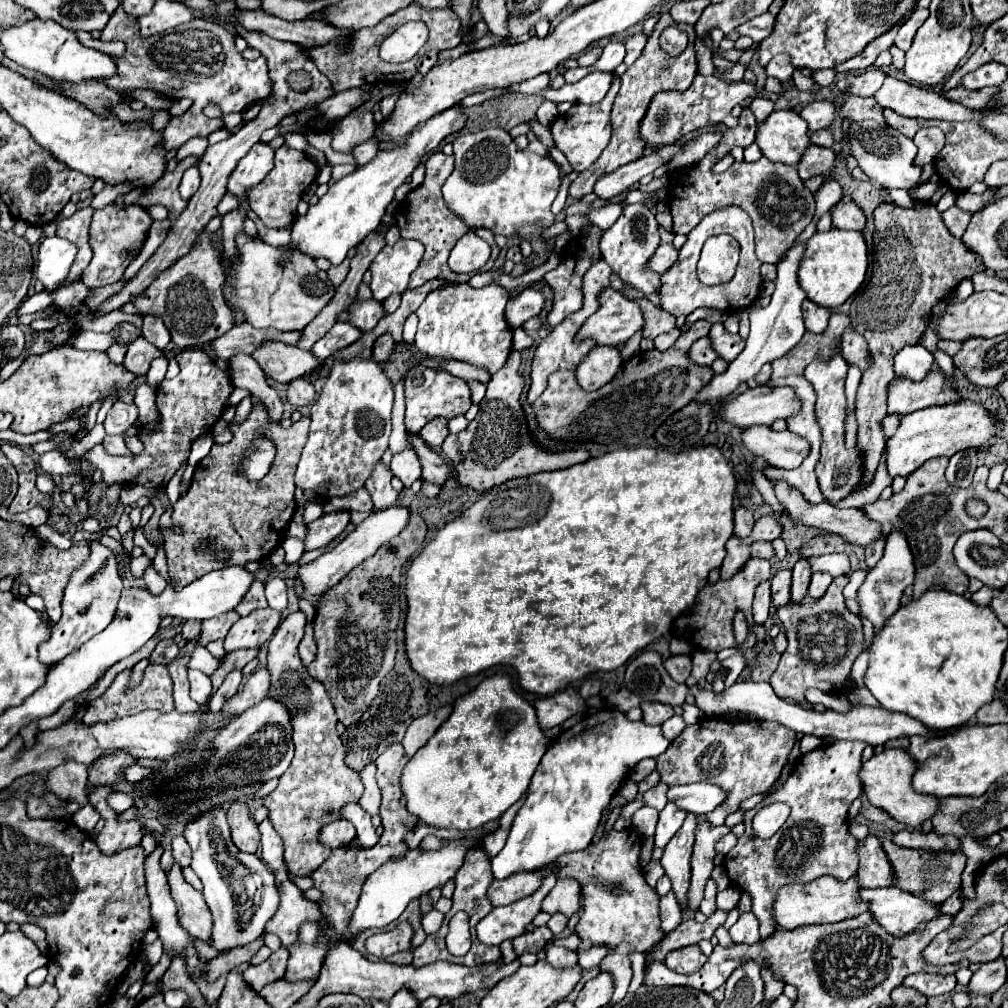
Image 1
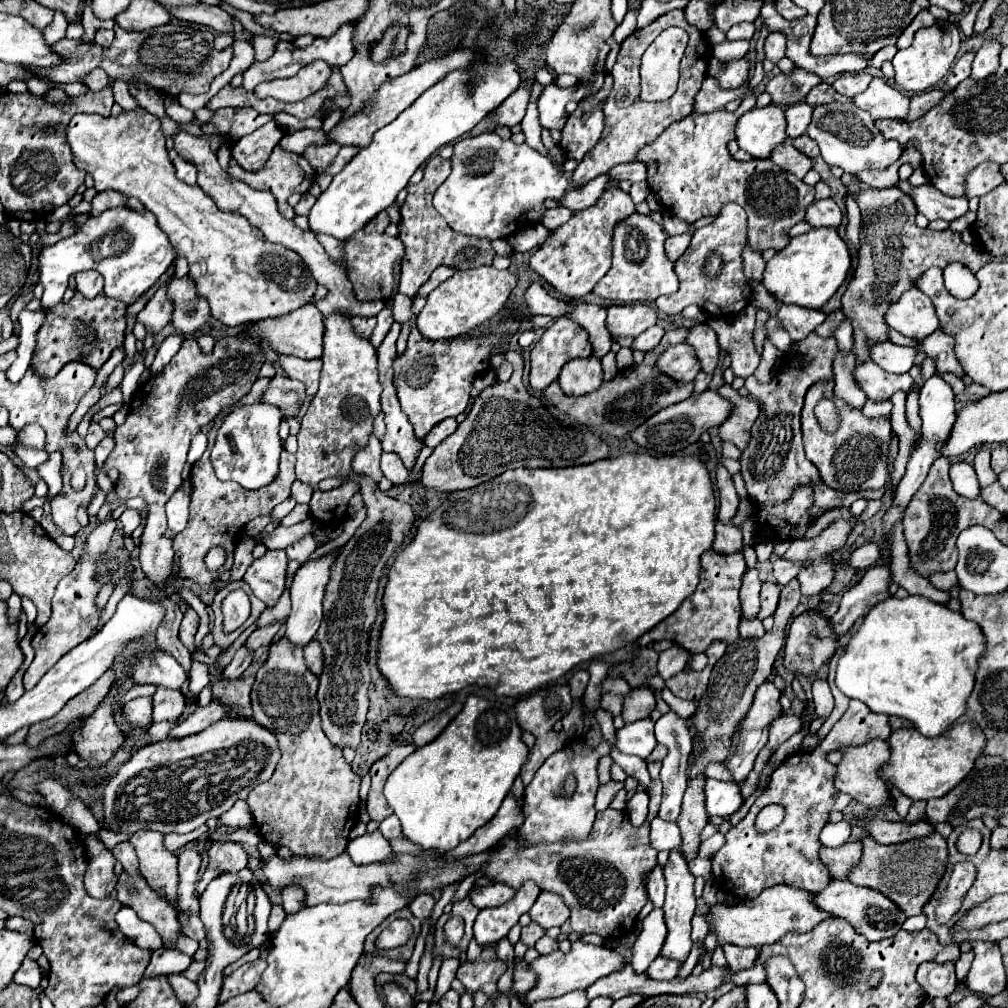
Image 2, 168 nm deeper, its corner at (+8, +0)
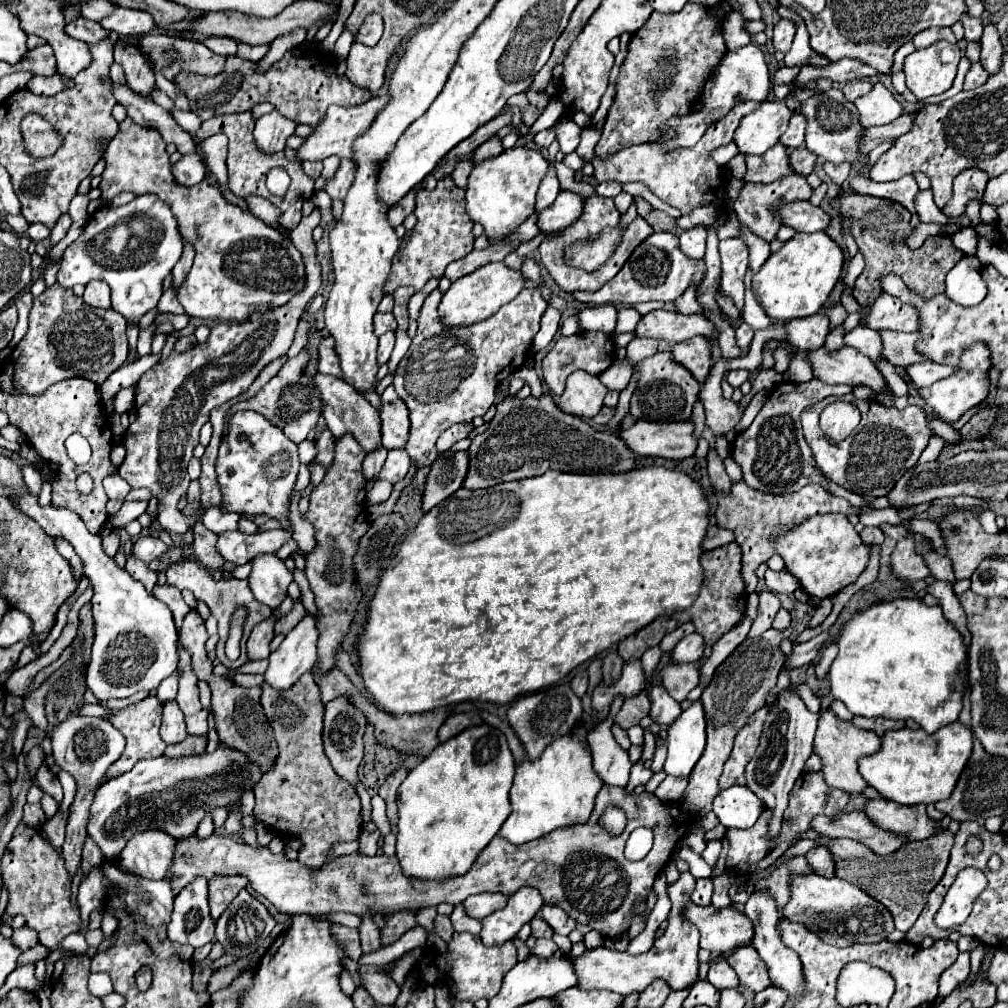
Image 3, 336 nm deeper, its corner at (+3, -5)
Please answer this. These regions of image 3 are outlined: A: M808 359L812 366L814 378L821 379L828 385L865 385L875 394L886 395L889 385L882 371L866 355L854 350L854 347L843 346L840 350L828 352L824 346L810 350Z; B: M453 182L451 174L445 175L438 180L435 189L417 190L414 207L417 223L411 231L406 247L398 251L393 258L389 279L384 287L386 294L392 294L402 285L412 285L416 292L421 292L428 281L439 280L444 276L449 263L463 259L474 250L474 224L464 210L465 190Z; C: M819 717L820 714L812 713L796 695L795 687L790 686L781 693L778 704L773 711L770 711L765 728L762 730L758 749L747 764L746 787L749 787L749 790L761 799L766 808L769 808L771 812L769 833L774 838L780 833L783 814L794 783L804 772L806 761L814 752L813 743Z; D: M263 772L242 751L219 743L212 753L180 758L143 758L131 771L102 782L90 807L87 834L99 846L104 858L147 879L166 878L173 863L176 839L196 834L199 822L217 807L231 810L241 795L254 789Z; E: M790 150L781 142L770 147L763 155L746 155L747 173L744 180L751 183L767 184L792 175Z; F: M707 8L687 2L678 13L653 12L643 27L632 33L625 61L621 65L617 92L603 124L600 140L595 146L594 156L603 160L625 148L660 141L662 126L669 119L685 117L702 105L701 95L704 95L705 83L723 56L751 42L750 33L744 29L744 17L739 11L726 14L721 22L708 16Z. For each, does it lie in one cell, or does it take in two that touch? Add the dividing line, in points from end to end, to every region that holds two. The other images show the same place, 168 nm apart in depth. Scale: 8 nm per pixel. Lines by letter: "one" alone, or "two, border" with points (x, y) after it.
A: one
B: one
C: one
D: two, border (175, 840), (164, 830), (141, 831), (124, 845), (117, 861)
E: one
F: two, border (722, 22), (721, 32), (727, 51)

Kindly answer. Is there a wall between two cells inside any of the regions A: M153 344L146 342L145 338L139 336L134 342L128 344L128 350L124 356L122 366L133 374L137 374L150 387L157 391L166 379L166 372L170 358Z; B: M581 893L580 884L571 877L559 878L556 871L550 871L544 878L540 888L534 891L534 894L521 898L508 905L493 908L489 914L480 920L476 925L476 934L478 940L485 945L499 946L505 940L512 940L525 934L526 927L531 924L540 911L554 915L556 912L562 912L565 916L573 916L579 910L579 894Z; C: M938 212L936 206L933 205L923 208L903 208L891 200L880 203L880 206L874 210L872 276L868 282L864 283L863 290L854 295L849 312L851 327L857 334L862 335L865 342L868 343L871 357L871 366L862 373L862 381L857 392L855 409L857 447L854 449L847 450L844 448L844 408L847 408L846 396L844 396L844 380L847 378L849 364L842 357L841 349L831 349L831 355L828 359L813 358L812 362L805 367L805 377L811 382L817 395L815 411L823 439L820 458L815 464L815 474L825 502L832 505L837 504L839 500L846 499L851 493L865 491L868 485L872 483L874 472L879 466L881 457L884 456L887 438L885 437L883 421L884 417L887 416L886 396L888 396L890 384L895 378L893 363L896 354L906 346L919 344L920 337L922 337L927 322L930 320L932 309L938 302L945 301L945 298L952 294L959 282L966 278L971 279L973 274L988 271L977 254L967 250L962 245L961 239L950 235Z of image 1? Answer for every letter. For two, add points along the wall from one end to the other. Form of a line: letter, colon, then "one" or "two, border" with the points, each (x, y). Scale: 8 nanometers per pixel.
A: two, border (164, 355), (156, 357), (149, 364), (143, 378)
B: two, border (558, 877), (541, 901), (541, 910)
C: two, border (857, 447), (861, 474), (860, 482), (853, 492)

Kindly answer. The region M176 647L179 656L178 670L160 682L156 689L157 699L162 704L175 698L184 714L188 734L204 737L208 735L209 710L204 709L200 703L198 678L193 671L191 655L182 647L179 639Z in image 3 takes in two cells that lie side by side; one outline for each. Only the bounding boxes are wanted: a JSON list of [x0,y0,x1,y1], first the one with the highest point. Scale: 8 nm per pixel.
[[175,640,209,735],[157,670,180,704]]

